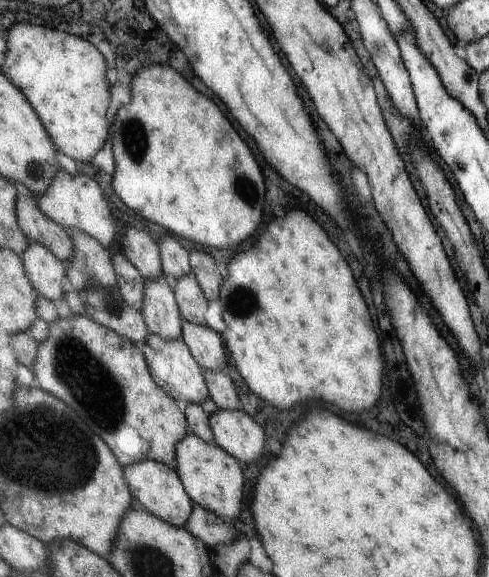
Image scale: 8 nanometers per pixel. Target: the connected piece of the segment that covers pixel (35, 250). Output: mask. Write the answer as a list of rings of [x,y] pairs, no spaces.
[[[35,241],[29,243],[27,248],[20,254],[23,259],[24,269],[27,271],[28,278],[33,282],[39,296],[51,299],[63,299],[66,290],[62,288],[62,280],[67,275],[67,268],[63,261],[60,261],[45,245]]]

